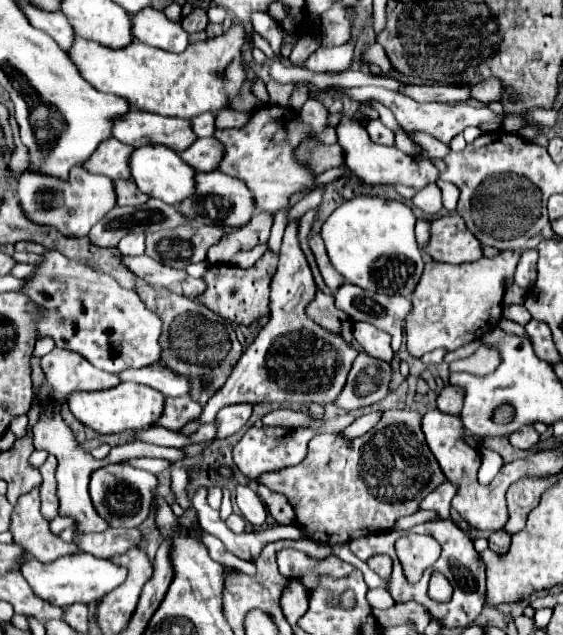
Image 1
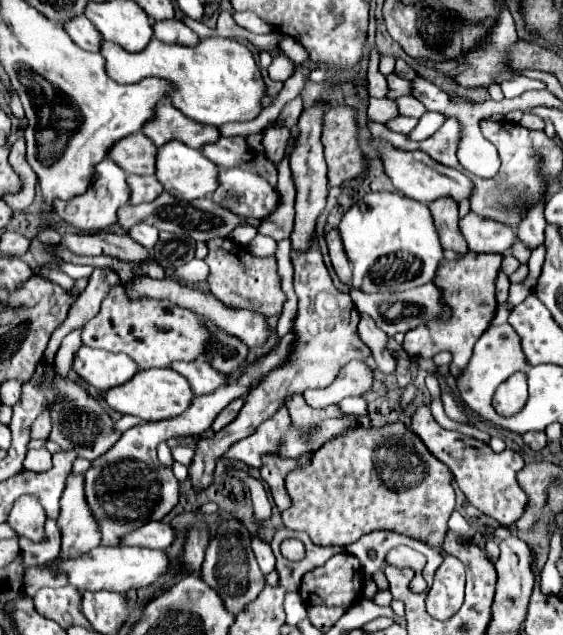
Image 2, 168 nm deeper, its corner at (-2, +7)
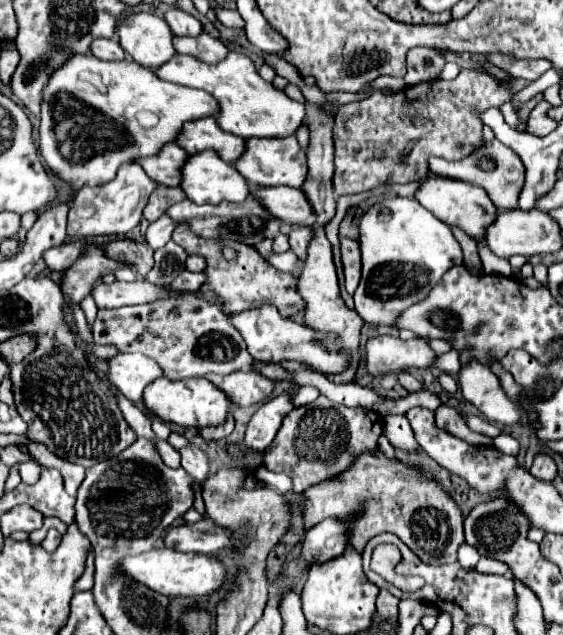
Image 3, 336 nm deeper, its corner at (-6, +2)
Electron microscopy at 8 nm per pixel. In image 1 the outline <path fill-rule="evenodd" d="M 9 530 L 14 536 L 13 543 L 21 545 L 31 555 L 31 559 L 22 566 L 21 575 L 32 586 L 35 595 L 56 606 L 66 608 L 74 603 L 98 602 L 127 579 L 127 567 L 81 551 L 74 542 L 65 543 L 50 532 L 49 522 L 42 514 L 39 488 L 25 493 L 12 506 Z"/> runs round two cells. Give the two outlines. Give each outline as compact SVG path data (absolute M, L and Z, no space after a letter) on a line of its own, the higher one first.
M39 488L25 493L12 506L10 533L14 542L41 563L52 563L62 555L77 552L74 544L65 543L50 532L49 522L44 519Z
M78 550L62 555L52 563L41 563L35 558L29 559L22 566L21 575L32 586L35 595L60 607L74 603L92 603L102 600L112 590L118 588L127 579L127 567L115 565L111 559L98 558L91 553Z

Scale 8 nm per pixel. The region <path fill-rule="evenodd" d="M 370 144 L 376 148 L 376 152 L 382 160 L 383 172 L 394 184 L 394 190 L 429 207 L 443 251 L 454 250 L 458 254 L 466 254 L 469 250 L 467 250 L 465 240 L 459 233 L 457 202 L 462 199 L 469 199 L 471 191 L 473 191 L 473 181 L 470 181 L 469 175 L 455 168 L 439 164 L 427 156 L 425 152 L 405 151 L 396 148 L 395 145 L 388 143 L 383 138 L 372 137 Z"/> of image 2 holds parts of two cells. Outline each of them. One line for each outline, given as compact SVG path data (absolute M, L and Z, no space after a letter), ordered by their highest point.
M372 137L370 144L376 148L376 152L382 160L383 172L394 184L394 190L404 196L426 205L431 200L440 199L440 197L451 197L456 203L462 199L469 199L471 191L473 191L473 181L470 181L467 173L443 166L427 156L425 152L396 148L395 145L388 143L383 138Z
M440 197L431 200L428 205L431 210L434 227L437 227L437 236L443 251L454 250L458 254L466 254L465 240L459 233L458 203L451 197Z

